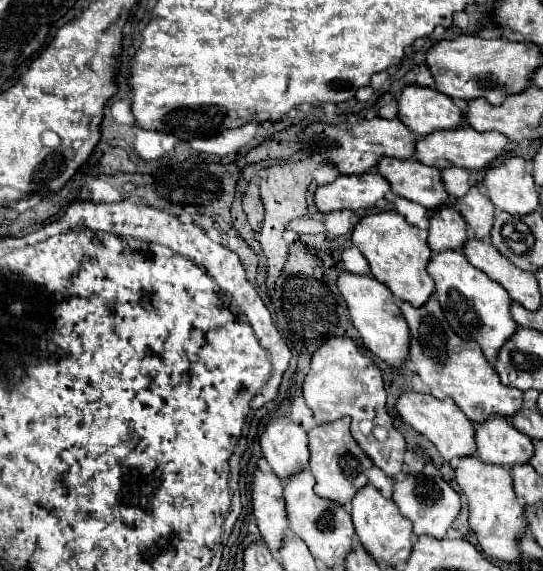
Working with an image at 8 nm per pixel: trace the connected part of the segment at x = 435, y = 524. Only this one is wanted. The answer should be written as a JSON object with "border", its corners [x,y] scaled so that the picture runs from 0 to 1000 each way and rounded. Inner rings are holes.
{"border":[[[785,809],[781,830],[770,830],[770,837],[759,834],[737,834],[726,841],[726,879],[737,890],[740,904],[748,904],[762,918],[766,939],[796,939],[796,942],[818,942],[821,928],[836,914],[843,893],[847,893],[847,869],[810,837],[810,830],[796,830],[803,816],[796,809]]]}

